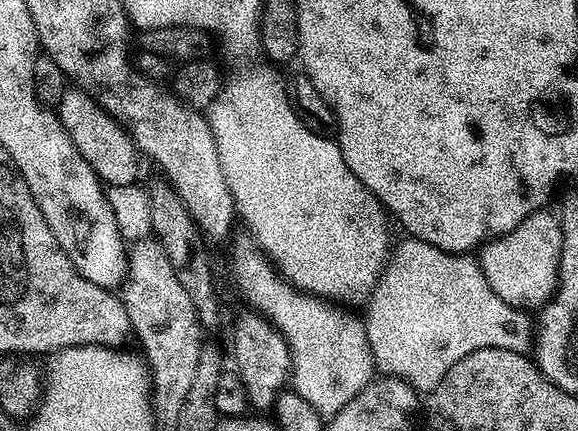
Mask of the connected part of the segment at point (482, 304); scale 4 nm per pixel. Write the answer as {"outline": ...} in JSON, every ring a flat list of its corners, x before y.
{"outline":[[405,238,405,241,398,248,396,245,392,249,389,259,386,260,384,268,381,269,381,276,375,282,373,291,367,297,367,303,369,305,366,306,365,312,363,311,363,319,365,321,365,329,367,330,367,342,371,346,371,354,373,355,376,371,381,376,393,376,396,380,407,381,412,388,421,394,428,394,432,388,439,386,443,374,447,374,447,370,451,370,451,366,455,366,455,362,459,362,459,358,463,358,475,350,502,348,503,350,528,353,531,348,530,313,520,308,513,308,507,302,503,302,503,298,499,298,495,294,495,290,491,290,487,278,481,273,478,261,472,255,444,252,422,240]]}

